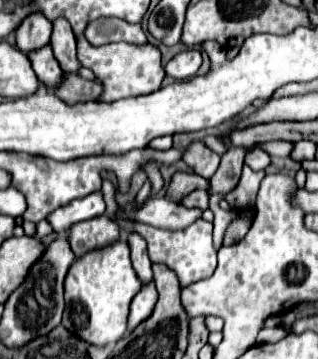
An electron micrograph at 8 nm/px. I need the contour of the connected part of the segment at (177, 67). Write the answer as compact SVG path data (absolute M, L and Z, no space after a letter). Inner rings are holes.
M184 51L184 53L178 53L174 59L168 61L168 65L164 67L166 69L166 75L174 77L176 81L184 81L184 79L190 79L196 75L196 71L200 69L202 65L202 57L200 57L200 51Z

